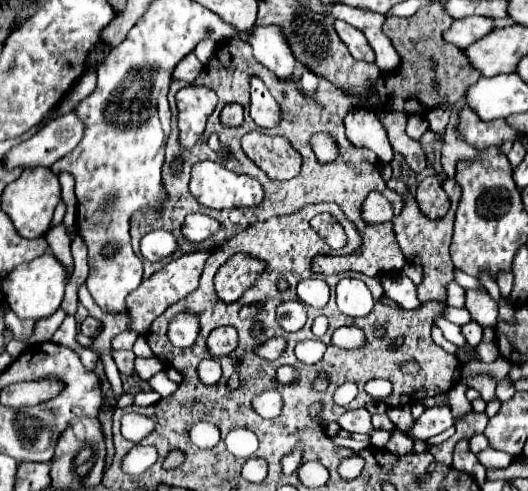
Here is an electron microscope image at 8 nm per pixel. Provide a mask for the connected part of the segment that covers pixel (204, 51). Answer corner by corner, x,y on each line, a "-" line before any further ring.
203,40
195,48
195,56
199,58
201,64
207,64
209,58
213,56
213,52
215,52
215,42
211,42
211,40

